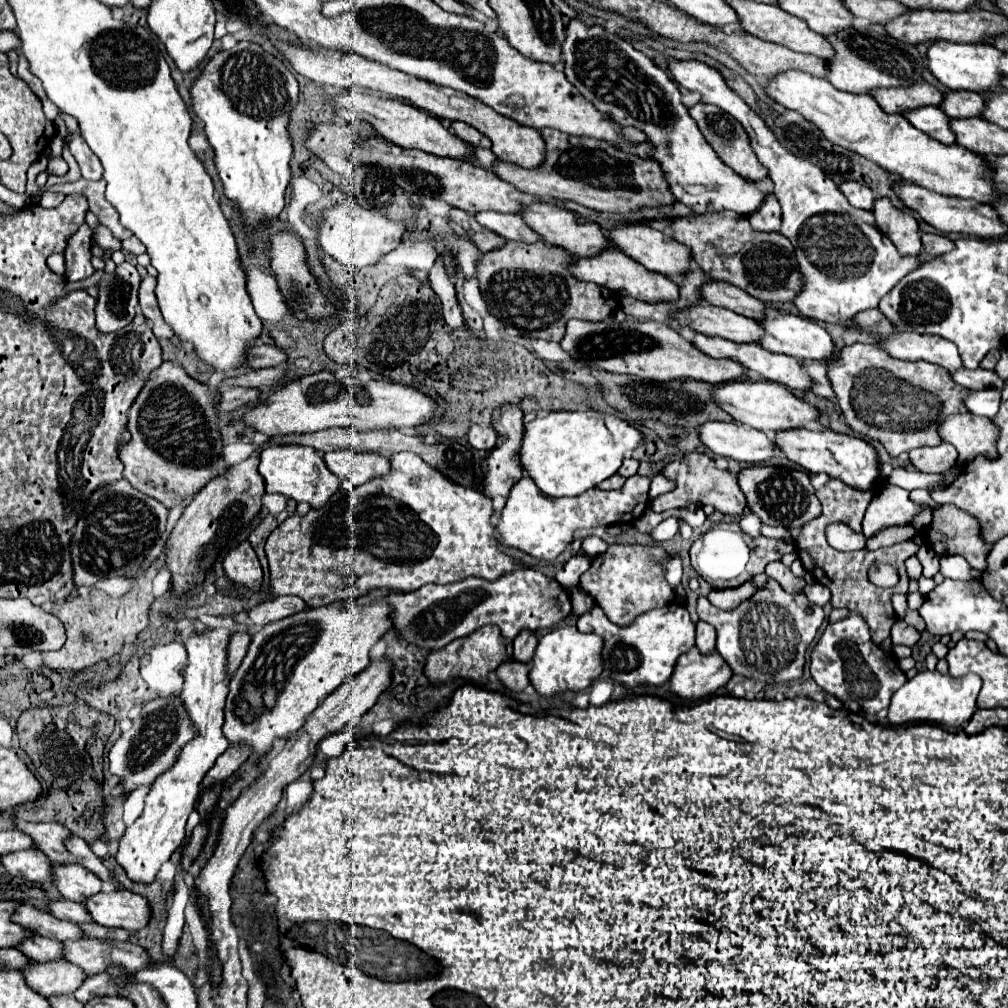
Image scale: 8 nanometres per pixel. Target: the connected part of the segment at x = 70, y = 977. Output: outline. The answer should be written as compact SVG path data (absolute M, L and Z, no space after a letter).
M66 960L40 964L34 962L22 970L28 986L42 996L70 996L84 984L86 974L76 964L68 964Z

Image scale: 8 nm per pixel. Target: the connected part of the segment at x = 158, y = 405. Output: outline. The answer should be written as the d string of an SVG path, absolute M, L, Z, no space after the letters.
M162 362L160 368L156 368L156 370L150 372L150 378L144 382L144 388L140 390L138 398L134 400L134 404L132 404L132 408L130 408L130 412L128 412L128 424L126 424L126 428L128 428L128 432L130 432L132 438L130 438L128 442L120 444L120 448L116 448L116 450L118 450L118 456L120 456L122 464L124 464L124 478L128 478L128 482L130 482L136 490L140 490L142 494L160 500L166 508L174 508L174 506L180 506L182 502L186 502L190 496L194 496L202 486L206 486L206 484L208 484L210 480L214 480L216 476L224 476L224 470L228 470L230 466L228 466L228 464L224 462L224 458L222 458L222 438L220 438L220 430L218 430L218 410L216 410L218 404L220 404L220 390L218 390L218 388L210 388L208 384L202 384L202 382L190 378L190 376L184 372L184 368L182 368L180 364Z

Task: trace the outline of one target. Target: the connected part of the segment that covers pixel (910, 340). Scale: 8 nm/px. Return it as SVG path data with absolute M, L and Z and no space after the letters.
M904 332L896 336L892 334L886 340L876 338L876 342L882 342L888 354L900 360L924 360L924 362L938 364L948 372L956 372L964 368L956 344L952 344L950 340L944 340L942 336Z

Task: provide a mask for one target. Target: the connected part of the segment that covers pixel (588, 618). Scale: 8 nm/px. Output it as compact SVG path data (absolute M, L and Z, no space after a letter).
M678 602L650 610L628 626L612 624L602 608L594 606L592 612L578 618L578 628L580 632L598 634L604 640L602 662L606 678L628 690L636 686L662 686L670 678L678 656L694 646L694 624L688 610Z

